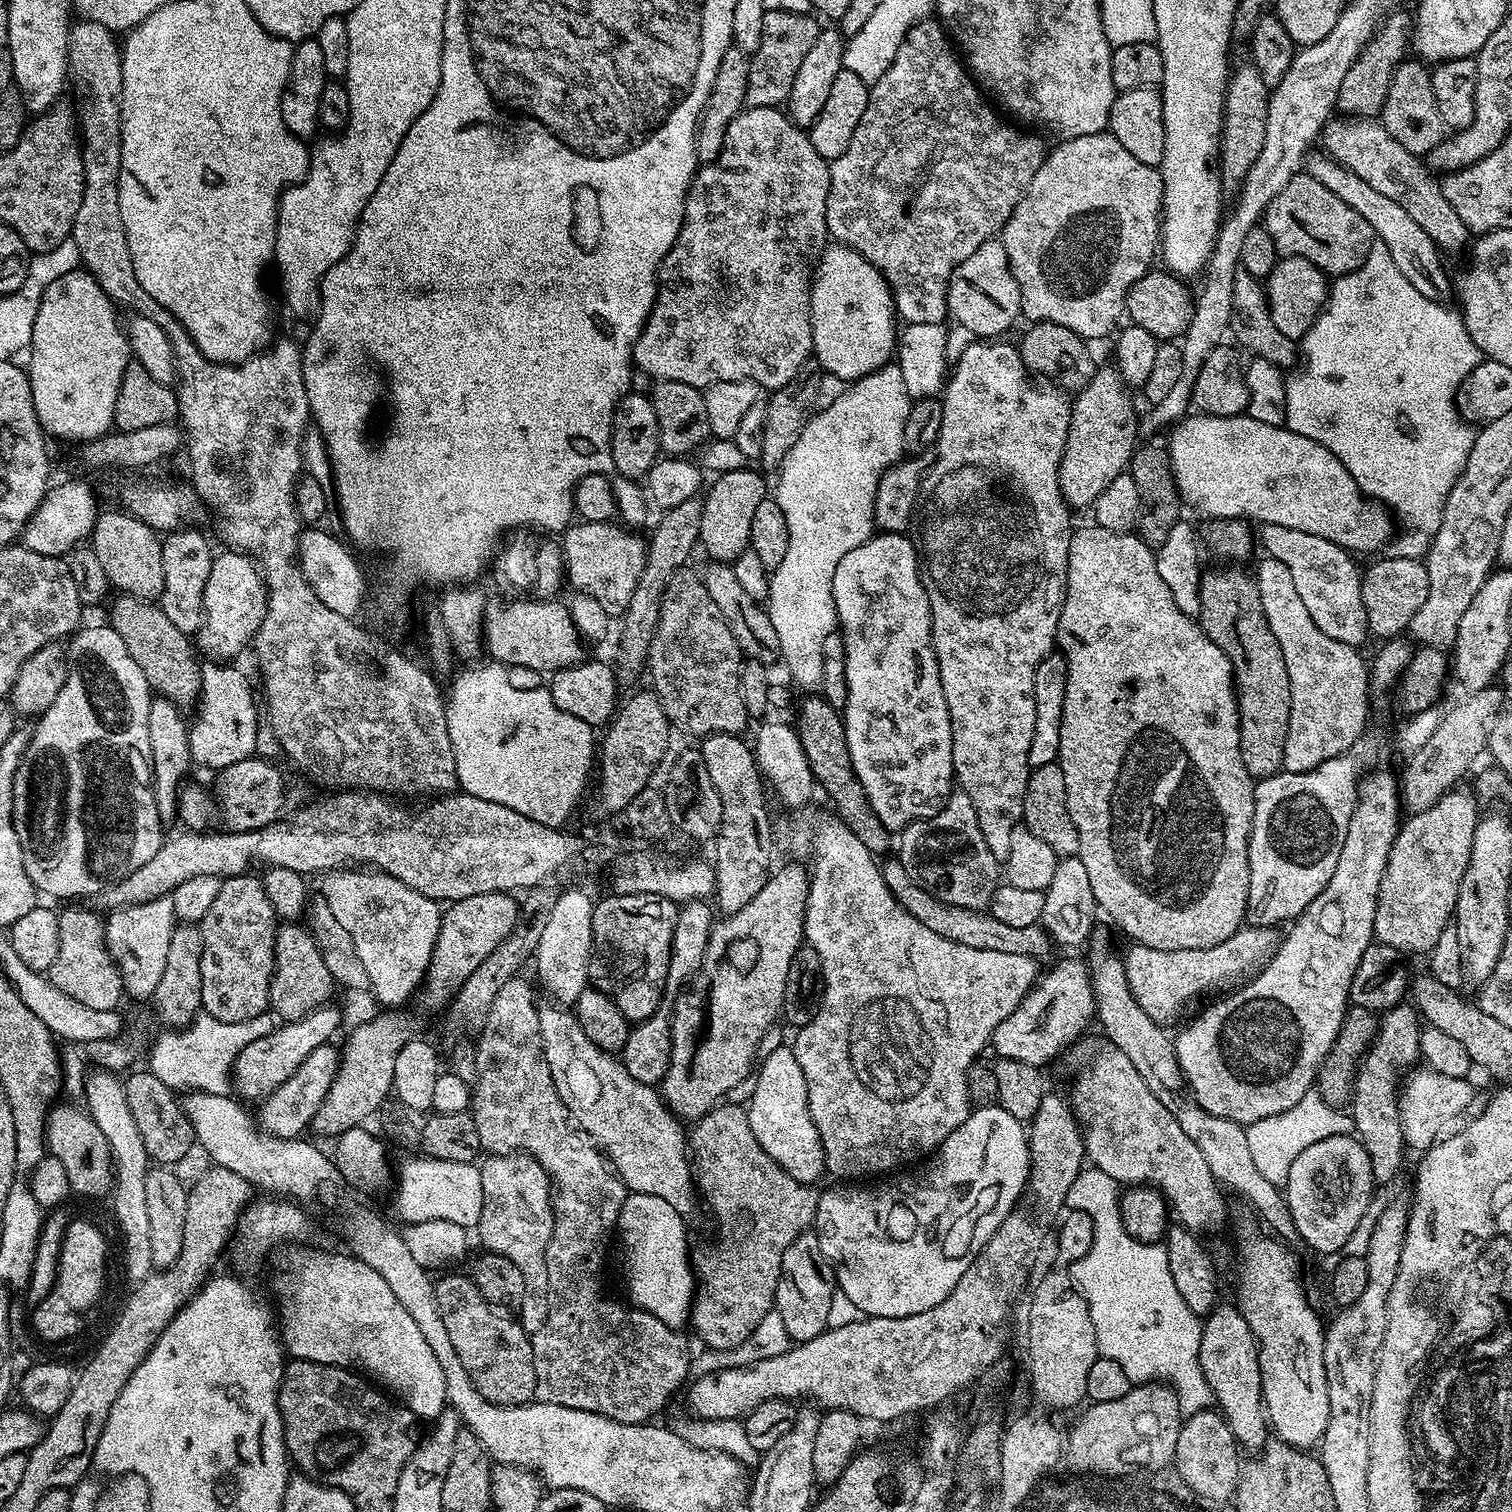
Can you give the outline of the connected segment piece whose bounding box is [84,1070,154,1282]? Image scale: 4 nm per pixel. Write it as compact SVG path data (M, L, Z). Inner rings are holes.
M96 1070L85 1079L84 1093L86 1111L98 1122L98 1130L106 1134L106 1142L112 1151L112 1167L114 1183L110 1193L110 1201L120 1211L120 1228L124 1231L124 1262L129 1276L139 1282L151 1275L153 1271L152 1251L150 1247L149 1217L146 1207L146 1178L150 1169L148 1151L142 1142L142 1134L138 1134L138 1126L134 1126L134 1114L130 1114L130 1106L126 1102L124 1080L115 1072Z

